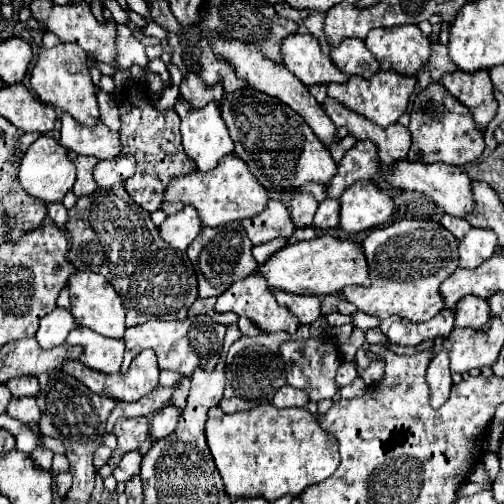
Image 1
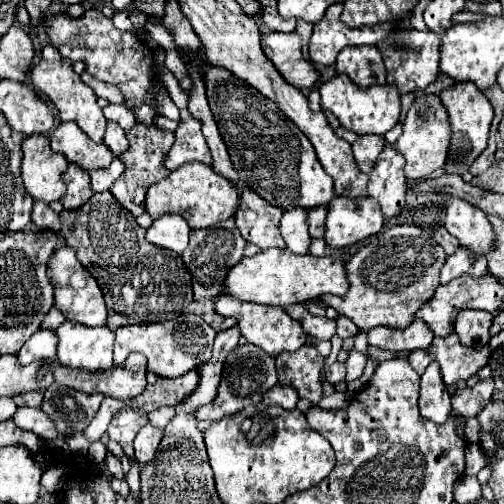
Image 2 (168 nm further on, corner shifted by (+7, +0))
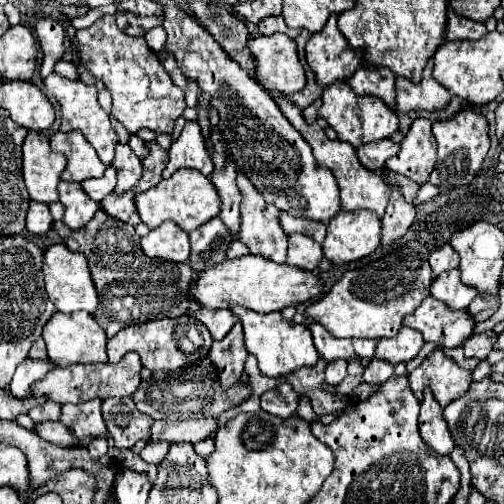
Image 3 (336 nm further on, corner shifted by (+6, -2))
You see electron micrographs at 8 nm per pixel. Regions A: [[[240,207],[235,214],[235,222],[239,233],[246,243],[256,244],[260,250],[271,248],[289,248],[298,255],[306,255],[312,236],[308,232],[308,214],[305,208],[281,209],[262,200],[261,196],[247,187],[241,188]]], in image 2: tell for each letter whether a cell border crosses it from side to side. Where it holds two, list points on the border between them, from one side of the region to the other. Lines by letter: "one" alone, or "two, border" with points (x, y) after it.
A: two, border (284, 209), (279, 220), (279, 233), (286, 247)

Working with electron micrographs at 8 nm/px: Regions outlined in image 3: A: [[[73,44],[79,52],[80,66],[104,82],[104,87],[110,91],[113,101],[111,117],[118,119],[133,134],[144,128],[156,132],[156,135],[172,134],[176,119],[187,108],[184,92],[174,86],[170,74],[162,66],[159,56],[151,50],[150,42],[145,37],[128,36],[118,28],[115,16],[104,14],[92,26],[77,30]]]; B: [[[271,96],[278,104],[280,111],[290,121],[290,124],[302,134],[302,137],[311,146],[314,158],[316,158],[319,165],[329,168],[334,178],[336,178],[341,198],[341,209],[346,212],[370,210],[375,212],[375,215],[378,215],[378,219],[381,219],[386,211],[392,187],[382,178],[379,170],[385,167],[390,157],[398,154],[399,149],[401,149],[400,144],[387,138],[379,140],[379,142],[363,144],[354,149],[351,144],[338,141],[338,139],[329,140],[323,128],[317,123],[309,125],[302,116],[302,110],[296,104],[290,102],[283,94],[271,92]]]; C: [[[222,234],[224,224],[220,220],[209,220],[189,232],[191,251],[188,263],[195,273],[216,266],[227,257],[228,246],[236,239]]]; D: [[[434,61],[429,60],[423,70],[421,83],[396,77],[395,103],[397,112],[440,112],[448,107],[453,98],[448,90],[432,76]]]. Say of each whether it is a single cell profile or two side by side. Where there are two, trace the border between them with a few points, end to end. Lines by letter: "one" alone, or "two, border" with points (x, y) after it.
A: one
B: two, border (355, 149), (357, 159), (365, 167), (378, 171)
C: one
D: one

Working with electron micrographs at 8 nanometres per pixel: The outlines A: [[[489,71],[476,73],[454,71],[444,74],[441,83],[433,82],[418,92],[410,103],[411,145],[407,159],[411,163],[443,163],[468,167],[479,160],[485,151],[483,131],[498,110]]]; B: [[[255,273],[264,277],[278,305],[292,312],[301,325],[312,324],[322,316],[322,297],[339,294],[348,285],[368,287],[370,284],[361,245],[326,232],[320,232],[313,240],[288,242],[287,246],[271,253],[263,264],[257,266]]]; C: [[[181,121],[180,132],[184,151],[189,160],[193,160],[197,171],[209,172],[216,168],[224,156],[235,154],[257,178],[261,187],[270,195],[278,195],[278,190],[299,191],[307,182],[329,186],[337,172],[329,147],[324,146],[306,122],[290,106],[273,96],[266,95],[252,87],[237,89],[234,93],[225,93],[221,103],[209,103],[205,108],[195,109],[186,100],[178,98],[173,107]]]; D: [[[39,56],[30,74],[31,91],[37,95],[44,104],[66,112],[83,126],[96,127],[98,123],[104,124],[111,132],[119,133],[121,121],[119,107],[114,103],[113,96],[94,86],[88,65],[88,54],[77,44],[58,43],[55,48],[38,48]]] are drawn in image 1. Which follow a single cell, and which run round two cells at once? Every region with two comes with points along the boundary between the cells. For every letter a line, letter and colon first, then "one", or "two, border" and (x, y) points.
A: two, border (441, 83), (468, 109), (475, 127), (482, 131)
B: two, border (272, 291), (281, 290), (293, 294), (321, 297)
C: two, border (220, 104), (221, 119), (232, 141), (233, 152)
D: two, border (98, 88), (96, 90), (96, 98), (100, 122)

